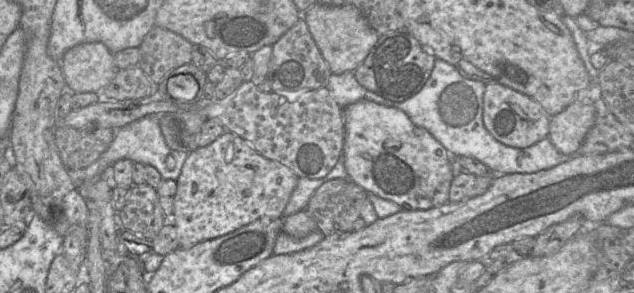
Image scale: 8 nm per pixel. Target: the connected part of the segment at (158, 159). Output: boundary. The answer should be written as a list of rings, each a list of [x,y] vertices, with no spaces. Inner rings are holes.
[[[148,115],[118,129],[109,148],[89,167],[75,171],[68,171],[68,174],[74,182],[75,188],[78,189],[85,180],[100,178],[100,175],[118,160],[128,159],[134,163],[151,165],[160,173],[162,179],[176,181],[180,176],[181,169],[188,154],[189,152],[185,150],[171,150],[167,146],[162,134],[159,124],[159,115]],[[169,155],[172,155],[176,161],[176,166],[173,170],[167,169],[165,165],[165,161]]]

